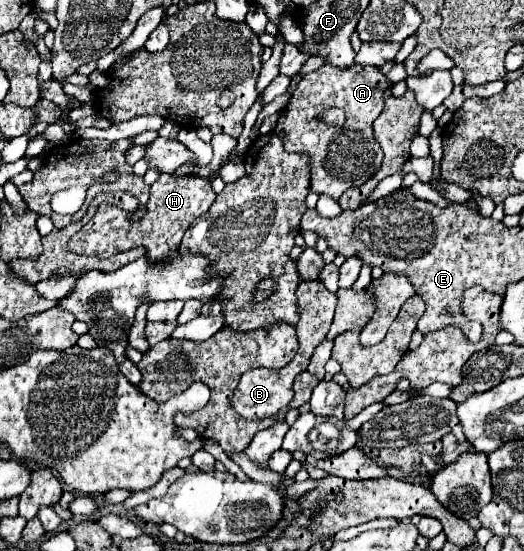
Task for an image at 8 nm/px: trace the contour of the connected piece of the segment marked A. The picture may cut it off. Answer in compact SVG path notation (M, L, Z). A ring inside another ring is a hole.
M326 64L320 70L314 70L314 72L308 72L302 76L298 88L294 90L290 104L280 114L274 134L278 134L282 138L282 146L286 152L306 154L312 160L310 162L310 176L312 176L310 188L316 194L328 194L334 200L338 200L348 188L362 186L366 180L370 180L378 172L378 168L382 164L382 148L378 146L378 142L374 138L372 124L380 116L380 112L384 108L384 100L390 96L390 90L392 90L392 82L388 82L386 74L382 74L376 66L354 64L352 68L340 70L336 66ZM328 108L342 108L346 112L344 126L328 126L326 122L320 122L320 116Z

